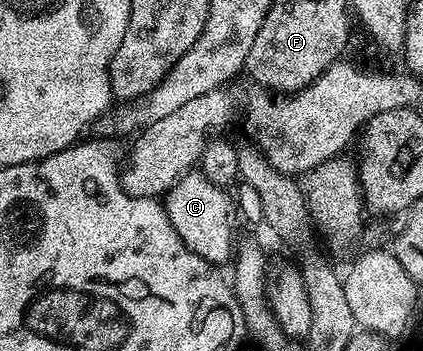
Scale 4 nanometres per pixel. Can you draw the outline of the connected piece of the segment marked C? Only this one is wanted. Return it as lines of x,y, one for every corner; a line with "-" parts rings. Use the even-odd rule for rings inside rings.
195,169
176,181
176,185
172,185
172,189
166,192
164,206
168,221
172,221
172,229
180,233
180,241
184,241
192,253
215,265
231,262
236,250
236,203
229,190
212,185
212,181
202,175
201,170

